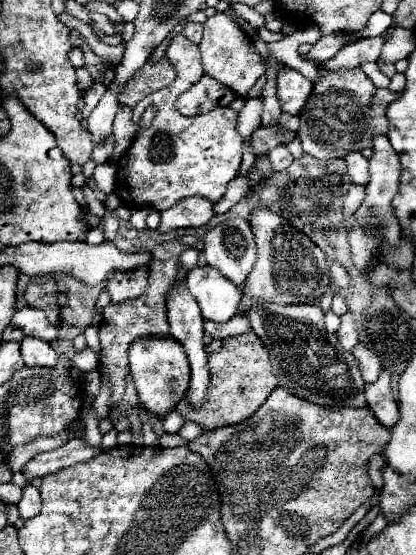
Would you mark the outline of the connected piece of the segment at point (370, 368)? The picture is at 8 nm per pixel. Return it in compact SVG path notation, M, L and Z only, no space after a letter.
M357 344L357 346L355 346L353 356L355 356L357 366L359 366L359 370L361 370L363 382L365 382L365 384L373 384L373 382L379 378L381 370L383 370L381 360L379 360L367 346L363 346L363 344Z

